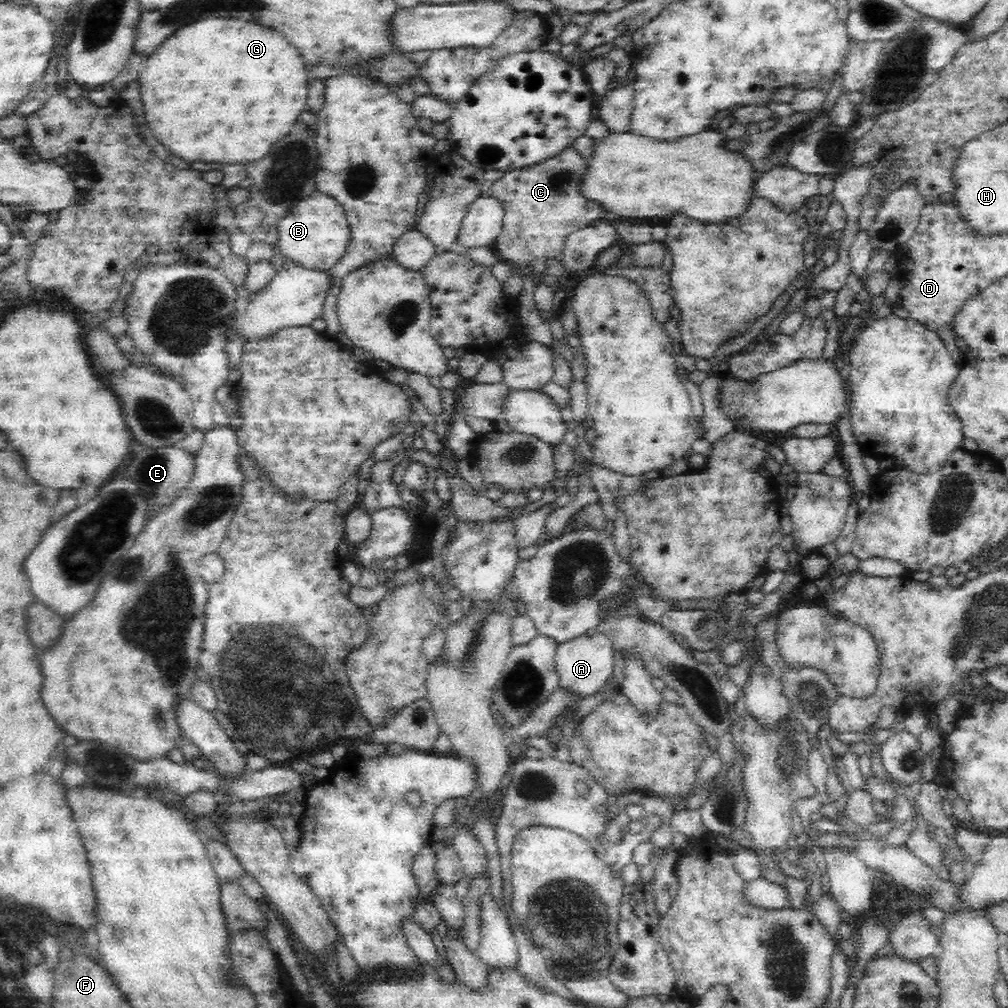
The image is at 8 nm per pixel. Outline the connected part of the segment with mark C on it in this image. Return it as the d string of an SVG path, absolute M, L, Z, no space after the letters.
M573 146L561 148L557 153L547 156L538 162L520 167L509 175L490 183L489 190L504 201L503 230L494 240L494 246L505 255L514 269L520 265L528 265L530 271L544 273L545 257L555 257L560 248L560 242L568 232L601 219L603 210L592 208L588 200L576 194L577 178L583 167L583 157Z

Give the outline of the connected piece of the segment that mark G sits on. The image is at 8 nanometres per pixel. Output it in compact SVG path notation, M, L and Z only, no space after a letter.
M211 16L198 22L184 26L175 33L168 42L164 41L162 46L156 48L152 58L148 58L143 64L144 74L139 73L142 80L142 94L146 104L146 120L150 122L158 142L168 146L176 156L188 158L188 160L204 160L204 162L224 162L224 164L250 164L256 160L262 160L270 154L276 142L284 140L288 134L292 134L296 120L306 112L306 100L310 92L310 74L306 68L306 56L300 54L296 45L286 40L276 28L269 27L259 22L248 22L243 18L232 18L232 16Z

